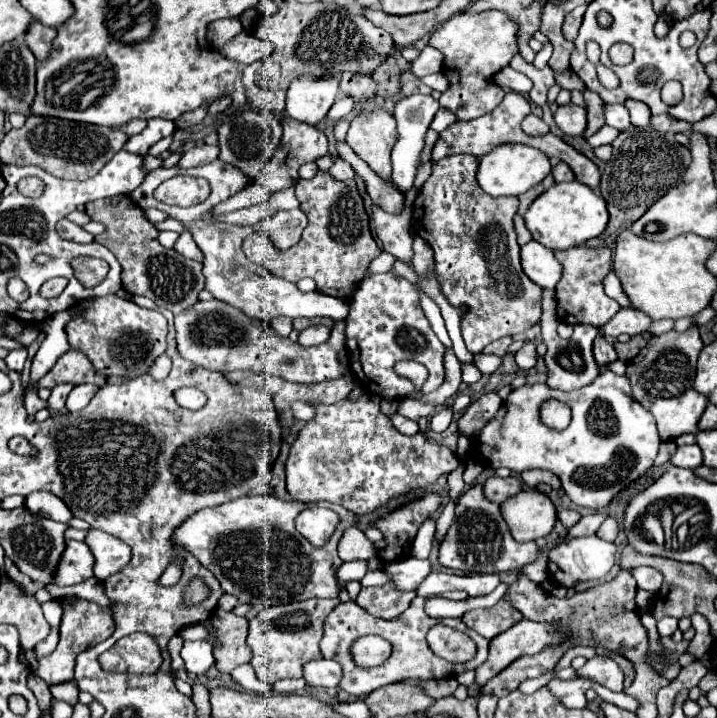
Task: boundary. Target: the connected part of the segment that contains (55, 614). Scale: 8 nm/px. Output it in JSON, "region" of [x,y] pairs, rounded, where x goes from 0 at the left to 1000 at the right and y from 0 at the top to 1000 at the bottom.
{"region":[[[71,834],[71,837],[60,840],[60,854],[63,854],[63,862],[68,865],[68,870],[79,873],[82,865],[85,865],[85,854],[88,854],[85,840],[79,834]]]}

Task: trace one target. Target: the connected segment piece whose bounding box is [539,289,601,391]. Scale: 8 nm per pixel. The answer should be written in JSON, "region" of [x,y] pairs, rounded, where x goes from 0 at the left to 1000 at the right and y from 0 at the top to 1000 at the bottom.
{"region":[[[757,403],[757,439],[755,439],[755,464],[757,472],[766,472],[766,489],[760,494],[760,506],[766,514],[766,539],[780,542],[780,545],[799,545],[810,542],[816,536],[824,536],[835,517],[835,508],[827,500],[827,472],[833,469],[835,458],[821,455],[821,453],[808,453],[805,461],[799,464],[796,472],[782,472],[774,461],[774,425],[768,422],[768,411],[774,411],[774,403]]]}

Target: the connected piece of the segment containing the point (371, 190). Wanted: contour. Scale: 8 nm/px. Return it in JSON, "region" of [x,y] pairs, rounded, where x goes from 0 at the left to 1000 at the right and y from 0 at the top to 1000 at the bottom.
{"region":[[[470,196],[470,213],[473,213],[473,219],[478,219],[481,224],[487,224],[492,230],[492,235],[498,238],[501,247],[509,249],[512,269],[517,272],[520,283],[534,288],[540,297],[559,297],[562,294],[562,272],[556,266],[551,266],[543,255],[537,255],[529,244],[523,244],[515,235],[515,230],[509,224],[503,224],[481,196]]]}

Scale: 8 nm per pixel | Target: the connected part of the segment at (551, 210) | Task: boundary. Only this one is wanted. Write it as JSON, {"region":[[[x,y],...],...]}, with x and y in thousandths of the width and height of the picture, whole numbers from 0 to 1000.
{"region":[[[808,252],[774,255],[766,266],[752,272],[732,297],[732,313],[743,325],[743,333],[766,347],[796,347],[816,336],[835,330],[849,308],[844,277]]]}

